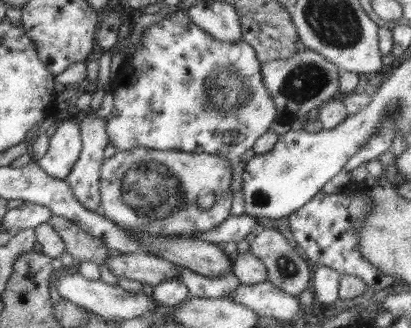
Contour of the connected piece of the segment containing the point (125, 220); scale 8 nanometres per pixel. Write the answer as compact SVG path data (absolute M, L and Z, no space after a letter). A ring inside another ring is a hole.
M133 147L132 149L119 150L110 158L104 158L101 167L101 176L99 179L99 190L100 190L100 209L101 214L106 216L106 219L113 221L114 223L132 231L138 230L143 232L151 233L152 235L159 236L190 236L194 233L200 233L201 231L210 231L217 225L220 225L228 216L230 216L233 192L230 190L232 167L233 161L210 154L203 153L190 153L180 150L157 150L150 149L149 147ZM208 193L214 193L215 201L214 205L210 209L200 209L198 207L198 199L208 195Z

